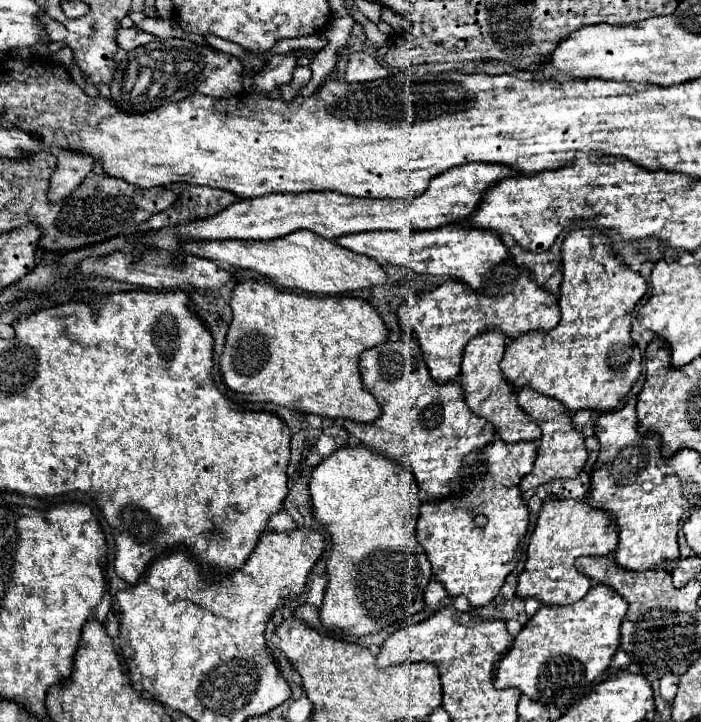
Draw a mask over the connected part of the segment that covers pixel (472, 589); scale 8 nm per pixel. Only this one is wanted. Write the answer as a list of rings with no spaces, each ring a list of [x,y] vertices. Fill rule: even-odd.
[[[492,441],[480,451],[484,473],[464,481],[462,495],[446,497],[440,503],[424,503],[418,519],[418,541],[432,563],[434,577],[444,585],[448,595],[466,597],[470,607],[482,607],[492,601],[506,575],[518,563],[520,541],[528,529],[528,507],[518,489],[520,479],[530,473],[536,459],[534,443]],[[472,509],[484,513],[488,523],[480,529],[472,525]]]

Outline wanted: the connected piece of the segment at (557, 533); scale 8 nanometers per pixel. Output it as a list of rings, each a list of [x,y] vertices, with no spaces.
[[[548,499],[538,515],[536,527],[530,537],[528,557],[524,571],[518,577],[516,597],[536,599],[548,605],[568,605],[582,599],[590,589],[590,579],[576,571],[574,561],[580,555],[604,557],[618,545],[618,527],[614,519],[584,501],[552,501]]]

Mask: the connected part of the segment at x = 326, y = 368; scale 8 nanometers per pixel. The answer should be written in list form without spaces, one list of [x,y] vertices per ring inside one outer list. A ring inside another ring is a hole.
[[[242,281],[234,287],[230,307],[232,307],[232,323],[230,323],[230,329],[228,329],[228,335],[226,335],[226,345],[224,345],[222,357],[220,357],[220,371],[222,371],[224,383],[228,385],[228,389],[238,393],[238,397],[242,401],[276,403],[276,405],[282,405],[282,407],[288,407],[292,411],[300,411],[300,413],[306,413],[306,415],[320,415],[320,417],[326,417],[326,419],[350,419],[350,421],[356,421],[356,423],[372,423],[380,417],[380,407],[378,407],[376,399],[366,391],[366,387],[362,383],[362,377],[358,373],[358,359],[360,359],[362,351],[384,343],[388,339],[388,329],[380,321],[380,317],[376,317],[376,311],[366,305],[364,299],[344,297],[344,295],[318,297],[318,295],[306,295],[306,293],[290,293],[290,291],[278,291],[278,289],[274,289],[266,283]]]

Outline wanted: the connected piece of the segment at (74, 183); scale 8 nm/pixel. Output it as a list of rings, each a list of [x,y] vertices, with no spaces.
[[[60,149],[56,171],[50,177],[48,201],[64,201],[92,171],[94,159],[90,153],[80,153],[76,149]]]

